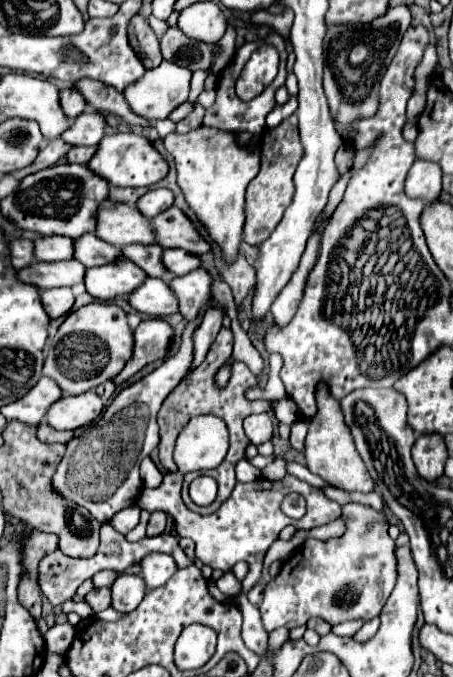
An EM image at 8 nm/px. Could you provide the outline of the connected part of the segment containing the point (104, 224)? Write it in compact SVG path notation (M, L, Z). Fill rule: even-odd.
M104 200L96 212L96 236L112 246L126 246L134 242L154 242L150 220L140 216L136 208Z

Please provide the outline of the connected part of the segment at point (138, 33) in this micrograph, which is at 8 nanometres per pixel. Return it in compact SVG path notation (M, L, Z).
M136 14L130 20L128 40L130 40L130 46L134 48L134 52L138 54L138 58L142 60L144 68L154 68L162 62L158 38L156 38L154 30L148 26L146 18L142 18L140 14Z

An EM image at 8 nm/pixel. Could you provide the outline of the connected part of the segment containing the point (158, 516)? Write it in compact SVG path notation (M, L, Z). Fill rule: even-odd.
M154 512L148 520L148 528L146 528L146 534L148 536L156 536L160 532L164 532L166 528L166 514L164 512Z

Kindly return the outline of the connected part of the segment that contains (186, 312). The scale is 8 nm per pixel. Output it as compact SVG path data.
M202 268L192 270L186 276L172 278L168 282L174 296L178 296L178 312L186 320L194 320L198 316L200 308L206 304L210 296L210 284L212 284L212 278Z

